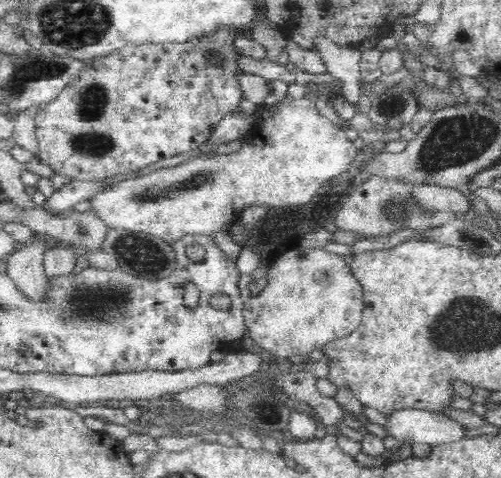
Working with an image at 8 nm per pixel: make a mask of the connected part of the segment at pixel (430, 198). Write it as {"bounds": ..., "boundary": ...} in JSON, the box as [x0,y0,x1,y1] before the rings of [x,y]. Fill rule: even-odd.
{"bounds":[412,184,471,213],"boundary":[[[416,184],[412,194],[420,205],[427,209],[439,209],[455,213],[465,213],[471,209],[471,199],[465,197],[459,186],[445,186],[435,184]]]}

